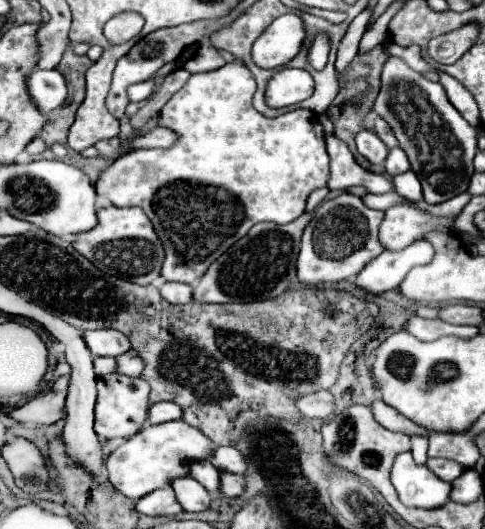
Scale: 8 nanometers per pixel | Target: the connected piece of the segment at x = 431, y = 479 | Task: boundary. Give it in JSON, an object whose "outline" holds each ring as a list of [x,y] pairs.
{"outline":[[[410,452],[398,454],[392,466],[390,480],[406,506],[440,508],[448,502],[450,484],[442,482],[426,464],[416,464]]]}

